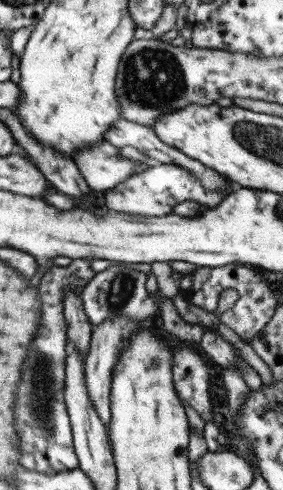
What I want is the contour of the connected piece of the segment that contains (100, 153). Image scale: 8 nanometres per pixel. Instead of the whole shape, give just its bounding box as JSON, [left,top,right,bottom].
[73,142,141,192]

